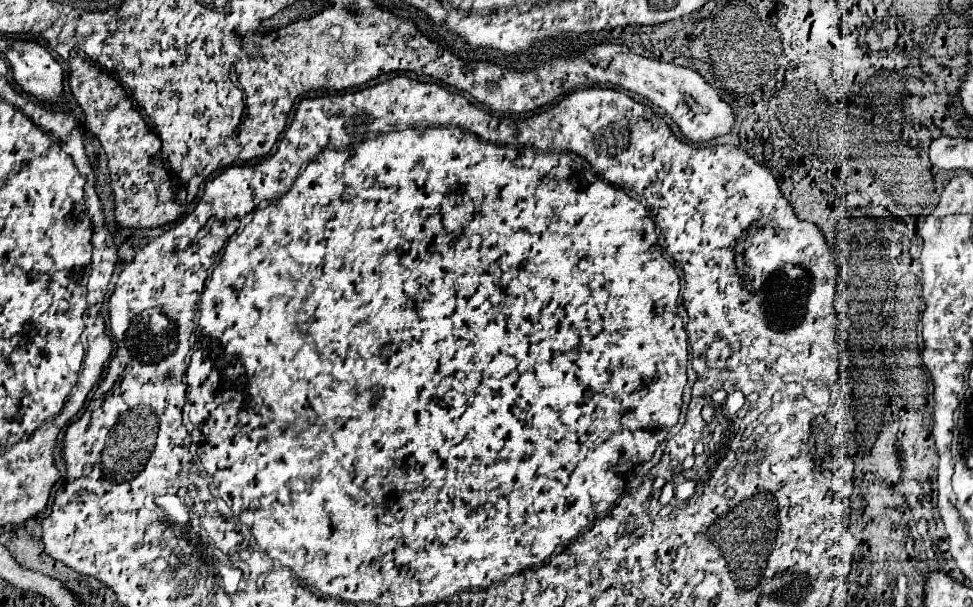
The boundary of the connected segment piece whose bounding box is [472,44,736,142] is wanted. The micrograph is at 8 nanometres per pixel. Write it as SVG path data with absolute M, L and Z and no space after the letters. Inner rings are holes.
M600 44L588 50L588 56L576 56L574 60L564 60L564 58L554 60L552 64L544 64L538 70L530 70L530 72L516 72L498 66L478 68L474 72L478 72L478 80L484 80L484 84L474 84L472 96L496 112L522 114L554 102L558 96L566 94L572 88L602 82L602 84L616 84L620 88L626 88L634 94L648 98L656 106L664 108L678 124L682 134L692 142L708 142L728 134L734 128L736 118L732 108L712 90L712 86L698 72L694 72L692 68L642 58L634 52L624 52L624 50L628 48L618 44ZM488 80L498 82L500 90L496 94L486 92Z

